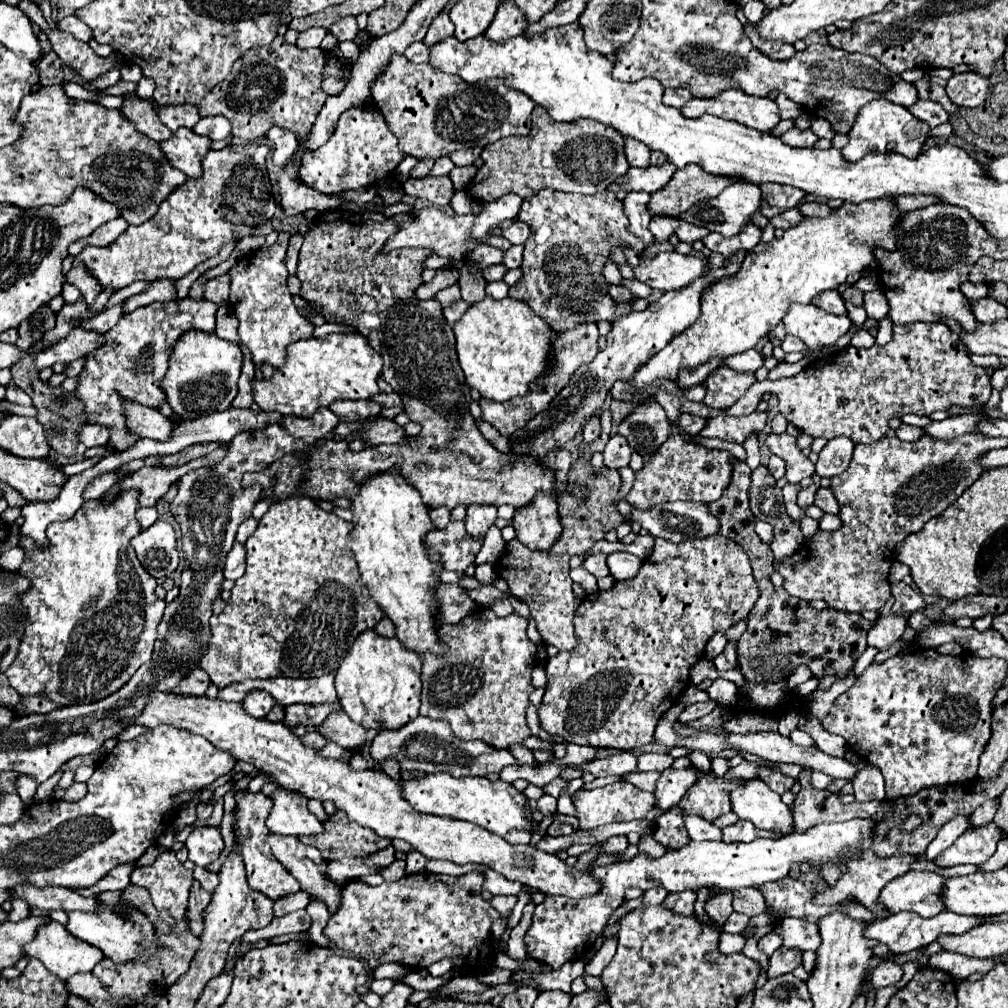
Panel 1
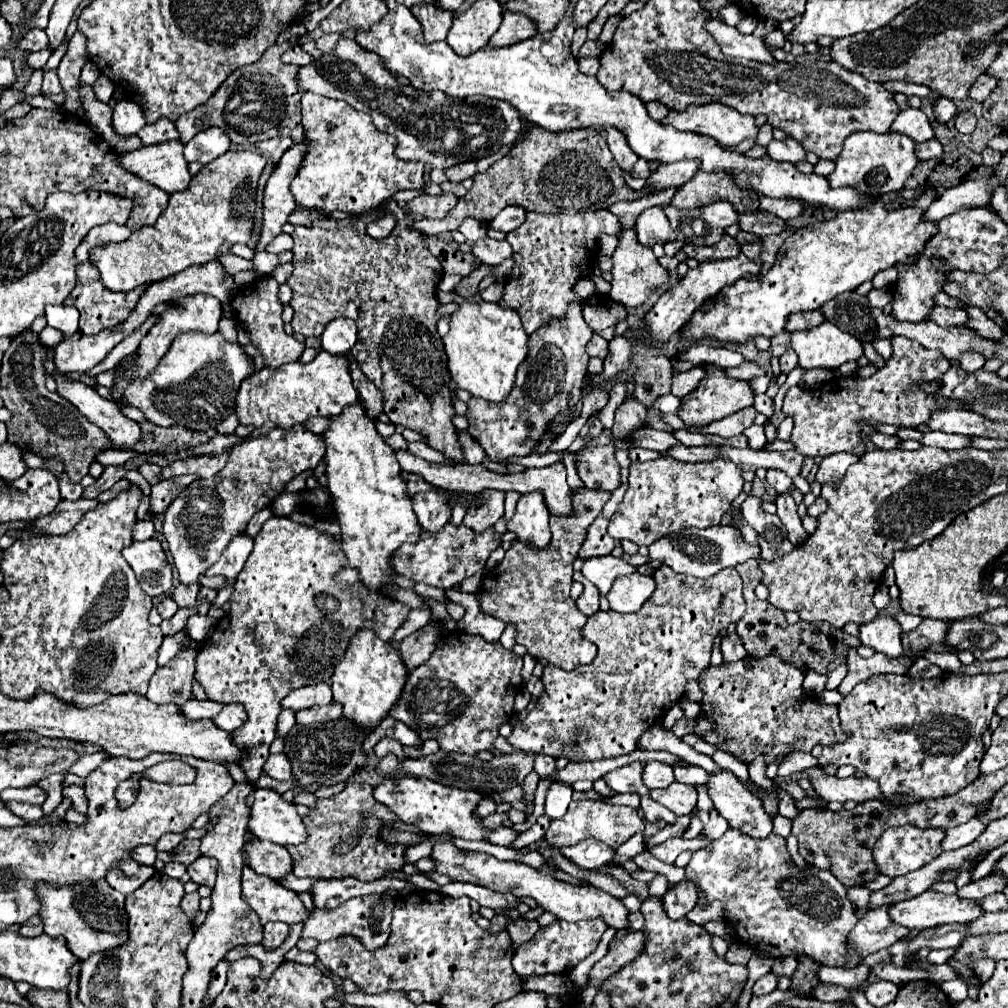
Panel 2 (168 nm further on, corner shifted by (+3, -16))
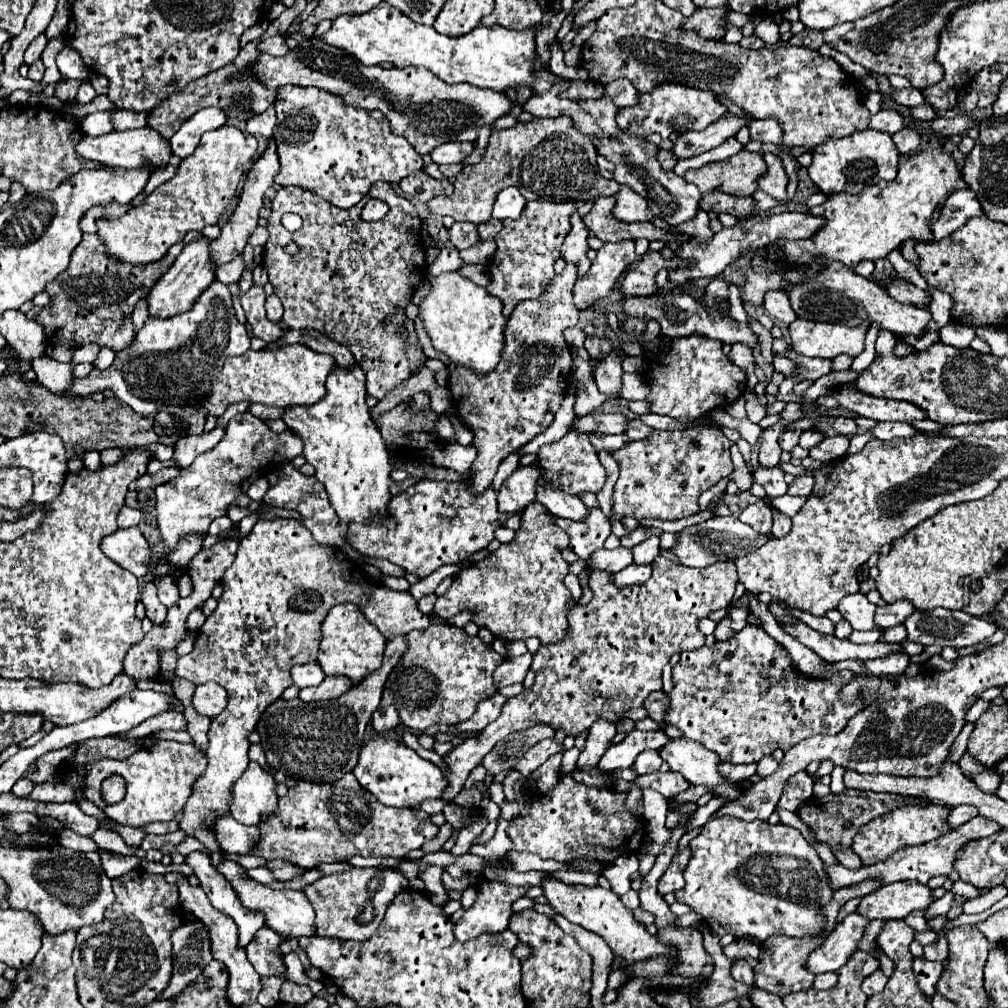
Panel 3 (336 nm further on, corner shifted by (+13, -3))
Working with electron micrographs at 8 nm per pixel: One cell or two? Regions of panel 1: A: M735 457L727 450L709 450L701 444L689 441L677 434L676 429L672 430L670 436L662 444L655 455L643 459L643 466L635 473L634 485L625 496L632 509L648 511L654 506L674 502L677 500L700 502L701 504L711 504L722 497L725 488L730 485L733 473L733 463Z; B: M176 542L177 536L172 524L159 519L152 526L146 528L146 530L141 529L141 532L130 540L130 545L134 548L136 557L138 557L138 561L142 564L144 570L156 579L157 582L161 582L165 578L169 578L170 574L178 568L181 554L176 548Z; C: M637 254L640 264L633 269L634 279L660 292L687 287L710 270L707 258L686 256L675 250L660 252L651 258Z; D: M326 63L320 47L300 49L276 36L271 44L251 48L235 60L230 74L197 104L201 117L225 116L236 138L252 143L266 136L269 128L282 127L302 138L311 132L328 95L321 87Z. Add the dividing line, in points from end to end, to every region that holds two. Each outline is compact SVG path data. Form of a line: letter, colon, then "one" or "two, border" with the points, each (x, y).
A: one
B: one
C: one
D: one

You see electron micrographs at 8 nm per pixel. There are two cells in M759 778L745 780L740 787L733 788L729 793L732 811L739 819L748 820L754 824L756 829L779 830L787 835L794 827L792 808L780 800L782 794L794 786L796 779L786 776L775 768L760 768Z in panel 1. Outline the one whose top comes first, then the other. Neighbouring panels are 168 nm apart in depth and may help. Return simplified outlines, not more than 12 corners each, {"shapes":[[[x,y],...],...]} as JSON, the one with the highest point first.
{"shapes":[[[760,768],[759,779],[778,794],[794,786],[796,779],[775,768]],[[759,778],[729,793],[732,811],[756,829],[794,827],[792,808]]]}

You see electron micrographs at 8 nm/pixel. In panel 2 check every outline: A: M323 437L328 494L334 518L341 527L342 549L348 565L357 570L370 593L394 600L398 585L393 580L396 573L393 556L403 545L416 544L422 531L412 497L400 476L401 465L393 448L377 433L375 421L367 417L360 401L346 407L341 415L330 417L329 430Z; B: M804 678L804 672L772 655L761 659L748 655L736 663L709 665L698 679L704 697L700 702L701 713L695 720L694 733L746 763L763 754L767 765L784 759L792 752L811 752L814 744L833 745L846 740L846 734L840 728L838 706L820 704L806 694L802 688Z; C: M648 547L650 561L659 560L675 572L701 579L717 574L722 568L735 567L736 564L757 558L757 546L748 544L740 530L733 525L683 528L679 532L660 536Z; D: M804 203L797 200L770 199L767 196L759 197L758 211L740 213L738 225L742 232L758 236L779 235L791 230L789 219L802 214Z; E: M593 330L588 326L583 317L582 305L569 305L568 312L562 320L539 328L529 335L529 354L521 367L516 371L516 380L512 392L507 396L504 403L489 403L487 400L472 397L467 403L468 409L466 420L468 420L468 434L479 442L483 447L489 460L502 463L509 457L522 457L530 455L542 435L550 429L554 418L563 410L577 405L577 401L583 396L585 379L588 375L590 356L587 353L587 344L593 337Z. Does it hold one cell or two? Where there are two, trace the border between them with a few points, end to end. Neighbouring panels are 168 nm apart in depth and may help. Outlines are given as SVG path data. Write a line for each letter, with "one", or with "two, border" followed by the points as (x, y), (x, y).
A: one
B: one
C: one
D: two, border (757, 211), (765, 211), (776, 218), (787, 221)
E: one

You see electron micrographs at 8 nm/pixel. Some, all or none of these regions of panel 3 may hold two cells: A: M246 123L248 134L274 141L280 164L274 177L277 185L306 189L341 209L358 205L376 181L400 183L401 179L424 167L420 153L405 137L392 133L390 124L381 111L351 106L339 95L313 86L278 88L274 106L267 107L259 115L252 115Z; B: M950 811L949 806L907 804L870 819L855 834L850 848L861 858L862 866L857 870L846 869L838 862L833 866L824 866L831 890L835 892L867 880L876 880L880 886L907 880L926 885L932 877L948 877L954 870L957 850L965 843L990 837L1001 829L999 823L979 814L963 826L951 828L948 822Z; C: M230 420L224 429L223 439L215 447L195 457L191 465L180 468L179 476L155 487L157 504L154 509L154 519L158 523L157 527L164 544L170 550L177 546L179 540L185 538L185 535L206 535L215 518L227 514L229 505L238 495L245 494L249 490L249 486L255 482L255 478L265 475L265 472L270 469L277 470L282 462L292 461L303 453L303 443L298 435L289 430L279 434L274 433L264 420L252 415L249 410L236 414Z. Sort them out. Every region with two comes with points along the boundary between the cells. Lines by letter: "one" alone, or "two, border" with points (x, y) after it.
A: two, border (274, 106), (276, 120), (271, 138)
B: two, border (952, 828), (949, 832), (927, 842), (898, 848), (879, 862), (862, 865)
C: one

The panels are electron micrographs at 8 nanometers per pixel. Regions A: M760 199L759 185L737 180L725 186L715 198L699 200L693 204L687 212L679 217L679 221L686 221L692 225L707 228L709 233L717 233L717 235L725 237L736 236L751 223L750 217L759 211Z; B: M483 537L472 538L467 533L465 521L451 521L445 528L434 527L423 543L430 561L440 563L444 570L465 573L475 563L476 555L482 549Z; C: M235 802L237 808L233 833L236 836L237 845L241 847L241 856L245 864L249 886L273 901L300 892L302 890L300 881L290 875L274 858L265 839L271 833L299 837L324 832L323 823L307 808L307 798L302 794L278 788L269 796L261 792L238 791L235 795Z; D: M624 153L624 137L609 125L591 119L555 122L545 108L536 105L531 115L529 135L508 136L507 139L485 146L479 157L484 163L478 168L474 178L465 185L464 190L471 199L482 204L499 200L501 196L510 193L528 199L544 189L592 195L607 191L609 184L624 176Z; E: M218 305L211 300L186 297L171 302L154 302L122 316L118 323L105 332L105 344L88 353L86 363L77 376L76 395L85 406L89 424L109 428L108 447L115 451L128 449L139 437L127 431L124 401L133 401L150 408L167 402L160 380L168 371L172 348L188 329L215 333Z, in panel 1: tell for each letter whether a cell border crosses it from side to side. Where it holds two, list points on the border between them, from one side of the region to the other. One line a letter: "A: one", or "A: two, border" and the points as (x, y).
A: one
B: one
C: two, border (269, 796), (271, 808), (264, 823), (270, 833)
D: one
E: one

